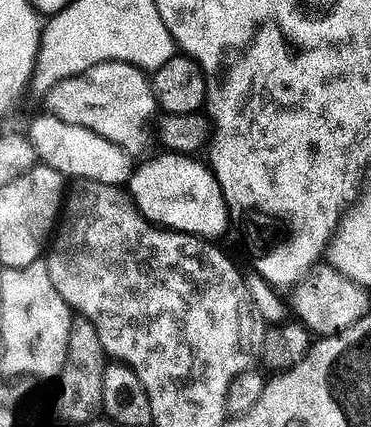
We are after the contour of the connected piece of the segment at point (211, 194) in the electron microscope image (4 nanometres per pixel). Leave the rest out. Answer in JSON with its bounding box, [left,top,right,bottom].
[129,156,233,241]

